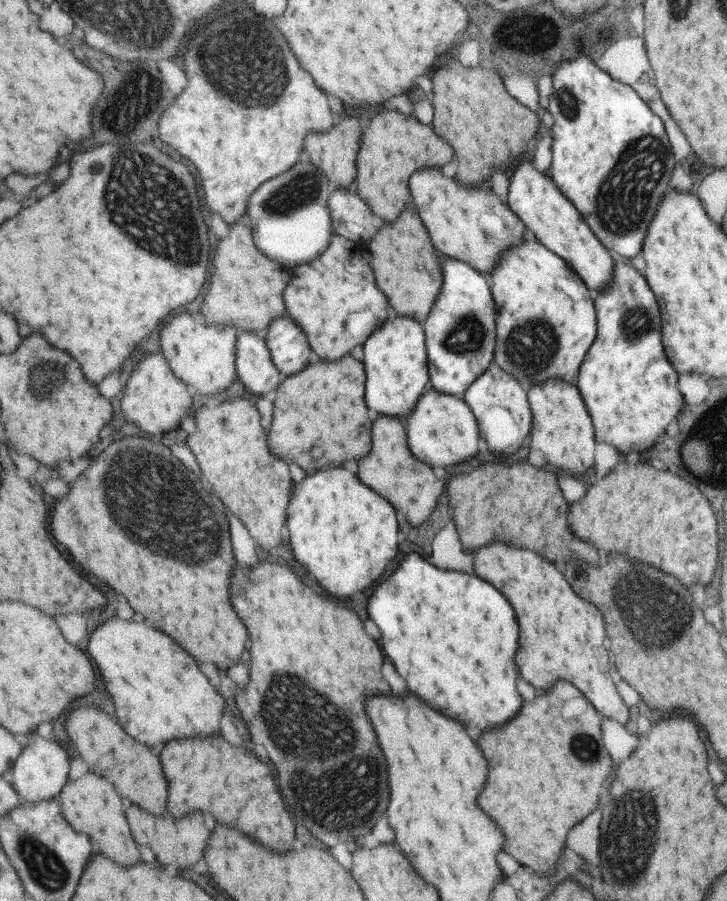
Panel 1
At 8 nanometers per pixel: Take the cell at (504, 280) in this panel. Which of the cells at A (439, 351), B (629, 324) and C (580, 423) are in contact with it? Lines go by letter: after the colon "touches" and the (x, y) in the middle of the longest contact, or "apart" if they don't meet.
A: touches (496, 316)
B: touches (581, 360)
C: touches (549, 379)

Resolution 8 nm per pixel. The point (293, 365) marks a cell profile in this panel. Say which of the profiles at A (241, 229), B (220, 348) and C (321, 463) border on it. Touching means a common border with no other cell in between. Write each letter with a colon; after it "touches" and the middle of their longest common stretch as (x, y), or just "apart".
A: touches (271, 324)
B: apart
C: touches (297, 373)

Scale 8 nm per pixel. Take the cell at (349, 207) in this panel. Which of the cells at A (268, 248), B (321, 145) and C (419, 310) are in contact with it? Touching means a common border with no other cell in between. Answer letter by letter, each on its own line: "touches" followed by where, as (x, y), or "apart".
A: touches (331, 212)
B: touches (344, 188)
C: touches (374, 236)

